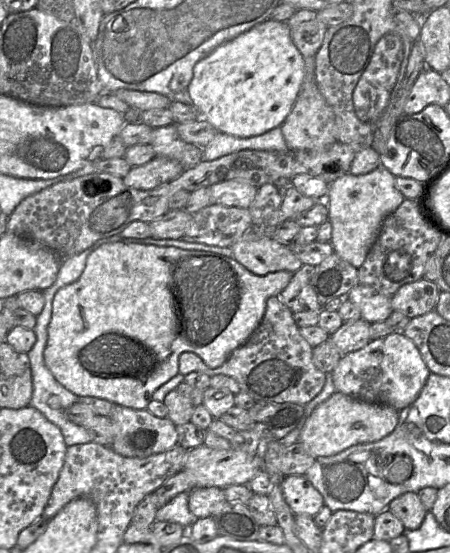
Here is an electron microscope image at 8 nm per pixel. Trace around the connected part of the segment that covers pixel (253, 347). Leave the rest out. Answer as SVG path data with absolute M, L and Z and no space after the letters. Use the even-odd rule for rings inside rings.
M271 296L266 301L265 313L259 326L250 338L235 349L221 366L210 368L195 353L183 352L179 356L179 373L185 376L190 372L197 371L205 373L211 378L218 374L227 375L236 380L241 392L247 393L256 402L290 402L304 406L321 392L326 381L326 374L315 367L312 361L313 347L301 336L299 329L293 319L293 312L282 303L280 296Z

